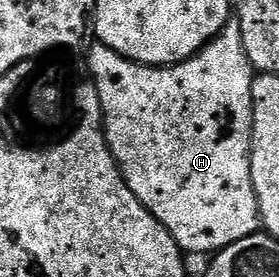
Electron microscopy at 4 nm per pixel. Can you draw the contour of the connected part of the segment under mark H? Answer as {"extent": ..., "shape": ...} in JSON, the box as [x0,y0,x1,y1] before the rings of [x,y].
{"extent":[88,19,259,255],"shape":[[[236,19],[227,21],[221,33],[193,57],[189,57],[186,61],[179,61],[177,65],[165,67],[140,65],[136,61],[122,57],[104,44],[94,43],[94,46],[92,45],[89,46],[91,49],[88,73],[92,78],[93,85],[98,89],[98,98],[102,108],[102,128],[106,131],[106,142],[110,148],[110,154],[114,157],[114,162],[117,163],[122,178],[126,181],[126,186],[134,192],[136,199],[140,199],[140,203],[144,203],[146,210],[170,232],[172,239],[176,239],[176,243],[182,248],[183,254],[206,253],[205,255],[213,255],[218,250],[228,247],[248,235],[259,232],[258,200],[256,199],[256,187],[252,187],[252,163],[250,162],[250,144],[254,134],[252,85],[256,70],[250,64],[248,55],[244,51],[244,39],[240,31],[240,23]]]}

